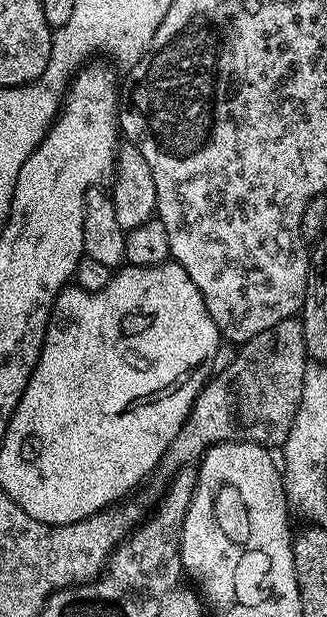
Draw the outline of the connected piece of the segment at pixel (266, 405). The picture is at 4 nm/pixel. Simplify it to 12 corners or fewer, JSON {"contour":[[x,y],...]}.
{"contour":[[303,324],[238,347],[163,457],[220,442],[282,447],[308,367]]}

